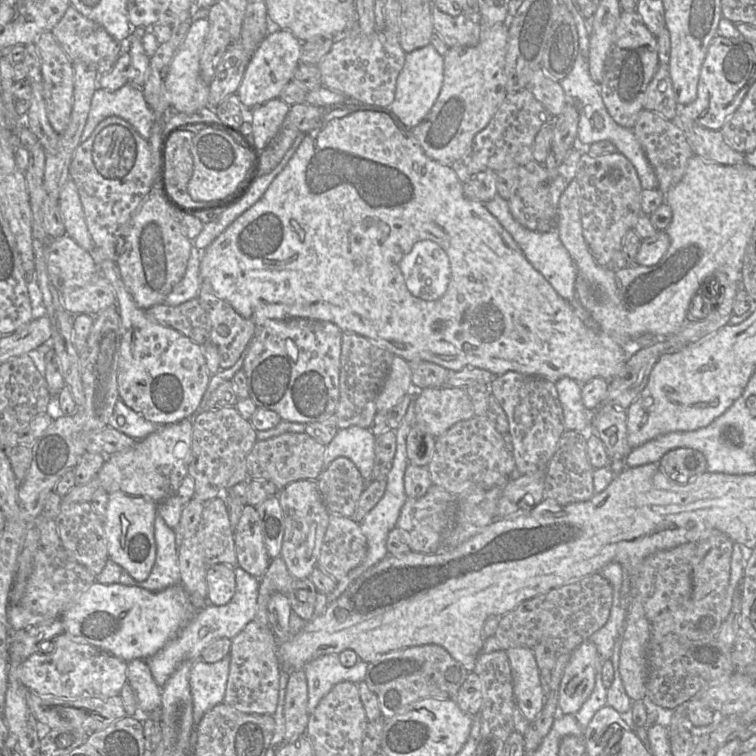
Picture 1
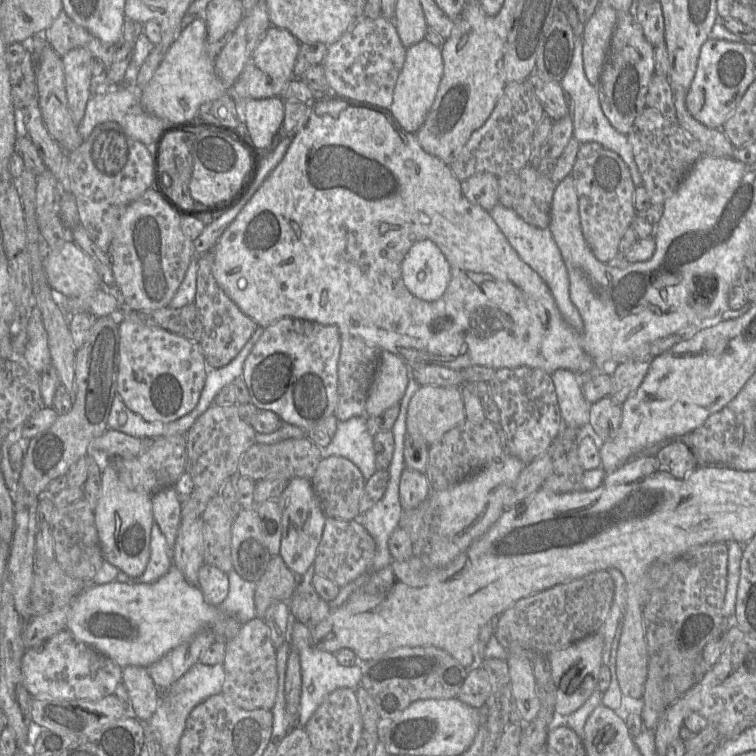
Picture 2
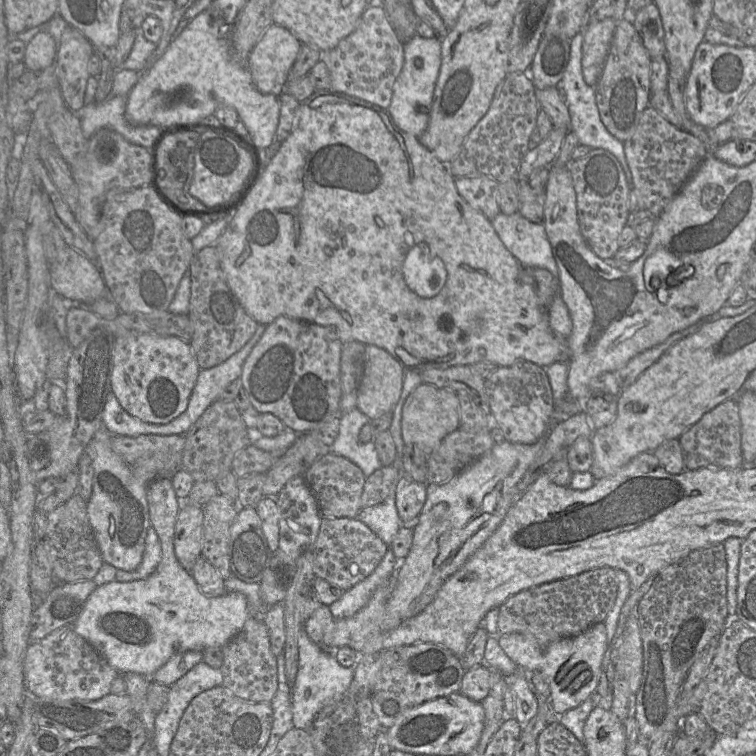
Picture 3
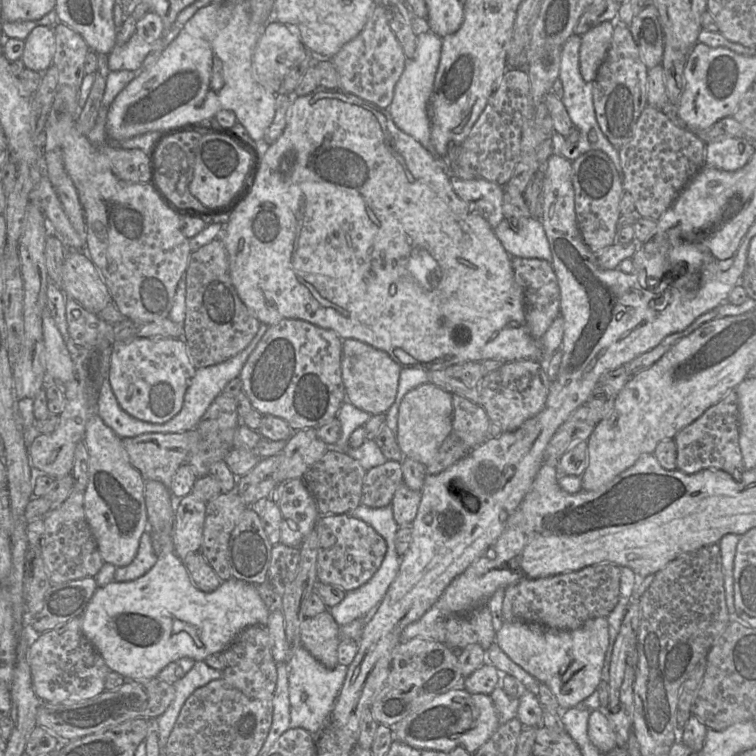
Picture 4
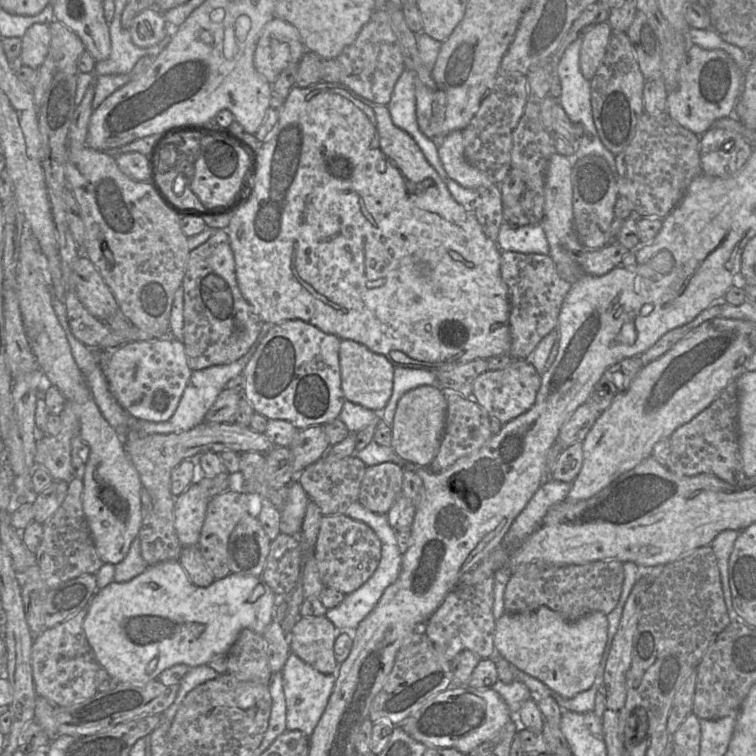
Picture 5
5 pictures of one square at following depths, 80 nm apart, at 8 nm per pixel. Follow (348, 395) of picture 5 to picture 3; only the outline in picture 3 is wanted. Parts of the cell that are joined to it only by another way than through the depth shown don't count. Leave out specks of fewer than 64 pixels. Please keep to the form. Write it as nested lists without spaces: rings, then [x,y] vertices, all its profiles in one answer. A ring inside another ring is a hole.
[[[366,345],[357,408],[370,420],[392,412],[401,396],[405,371],[385,349]]]

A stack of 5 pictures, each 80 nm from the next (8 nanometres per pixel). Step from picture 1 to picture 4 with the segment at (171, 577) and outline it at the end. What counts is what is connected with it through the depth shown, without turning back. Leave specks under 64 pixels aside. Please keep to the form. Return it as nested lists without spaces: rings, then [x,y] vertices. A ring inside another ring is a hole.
[[[145,531],[140,539],[139,548],[134,560],[128,566],[117,567],[114,581],[126,582],[145,575],[157,562],[149,531]]]

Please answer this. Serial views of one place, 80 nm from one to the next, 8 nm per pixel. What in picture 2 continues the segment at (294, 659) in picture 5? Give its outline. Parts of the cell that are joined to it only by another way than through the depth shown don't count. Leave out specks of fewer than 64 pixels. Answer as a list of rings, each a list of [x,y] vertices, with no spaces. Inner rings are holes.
[[[292,620],[290,625],[289,641],[297,650],[300,657],[302,688],[299,706],[298,726],[305,727],[317,708],[326,697],[338,688],[350,688],[355,690],[361,686],[362,665],[356,663],[348,667],[341,665],[334,653],[319,650],[311,642],[311,626],[298,620]]]

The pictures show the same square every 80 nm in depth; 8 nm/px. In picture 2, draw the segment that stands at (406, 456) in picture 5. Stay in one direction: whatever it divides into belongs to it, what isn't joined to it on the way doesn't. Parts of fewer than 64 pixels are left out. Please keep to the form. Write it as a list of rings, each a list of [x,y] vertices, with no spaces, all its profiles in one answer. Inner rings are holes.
[[[420,386],[412,396],[406,418],[409,434],[419,434],[431,446],[446,432],[465,421],[465,410],[460,387]]]

